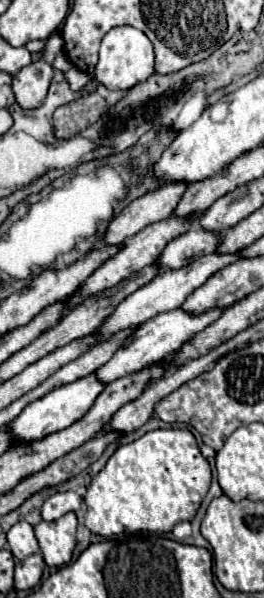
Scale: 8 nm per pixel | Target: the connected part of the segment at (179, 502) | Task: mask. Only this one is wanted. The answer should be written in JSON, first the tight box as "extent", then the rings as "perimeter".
{"extent":[85,429,211,537],"perimeter":[[[157,429],[145,433],[141,439],[121,445],[107,465],[91,479],[85,495],[85,527],[91,533],[113,537],[119,533],[137,533],[137,531],[151,531],[151,533],[167,533],[181,521],[191,521],[207,495],[211,485],[211,467],[207,459],[201,455],[199,445],[189,429]]]}

